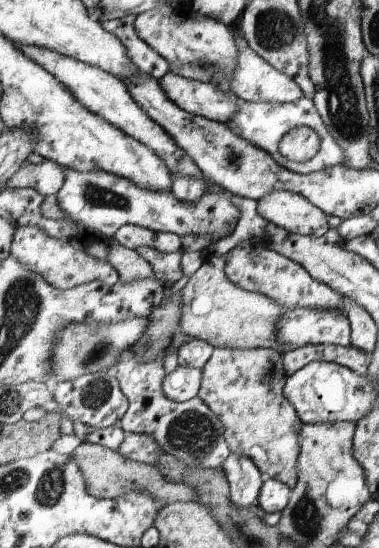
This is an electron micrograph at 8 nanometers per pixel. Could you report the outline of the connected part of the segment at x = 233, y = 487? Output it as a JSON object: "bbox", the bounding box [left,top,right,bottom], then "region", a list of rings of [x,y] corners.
{"bbox":[221,452,265,509],"region":[[[231,452],[221,466],[230,486],[230,500],[240,509],[255,506],[258,494],[265,480],[262,472],[252,460],[240,452]]]}

